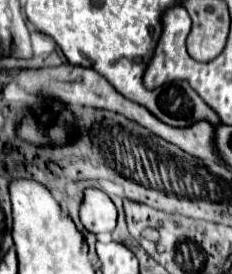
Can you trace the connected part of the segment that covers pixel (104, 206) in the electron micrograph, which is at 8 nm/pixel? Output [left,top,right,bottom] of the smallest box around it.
[80,188,116,234]

